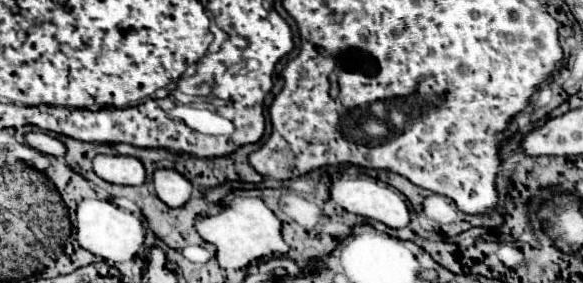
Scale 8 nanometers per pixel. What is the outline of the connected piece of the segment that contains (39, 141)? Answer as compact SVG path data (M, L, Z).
M28 132L26 134L26 144L32 146L34 150L46 154L46 156L62 156L66 154L66 146L62 146L62 142L46 132Z

